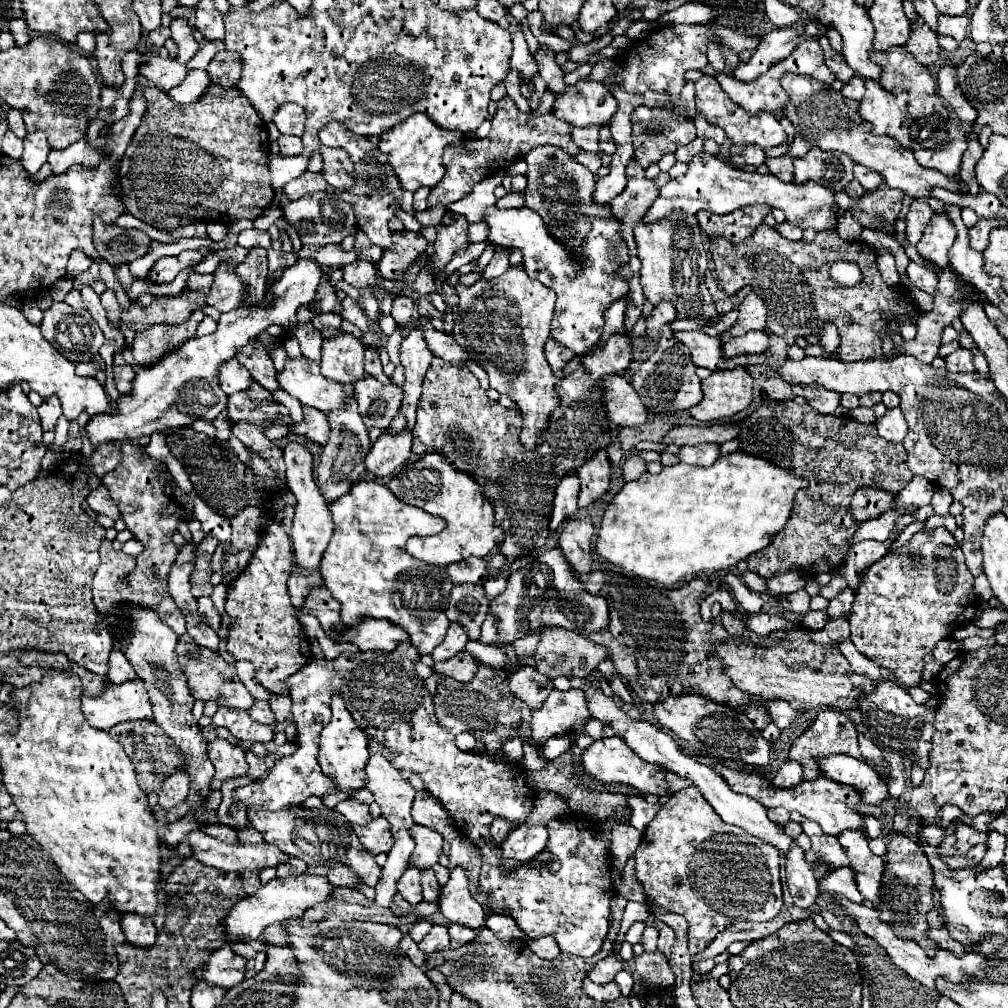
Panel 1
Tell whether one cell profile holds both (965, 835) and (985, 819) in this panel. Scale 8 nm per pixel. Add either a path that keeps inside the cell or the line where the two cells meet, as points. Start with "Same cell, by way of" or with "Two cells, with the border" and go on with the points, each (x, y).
Two cells, with the border (960, 820), (963, 821), (963, 823), (966, 823), (967, 826), (972, 826), (973, 828), (976, 828), (979, 832), (988, 833)

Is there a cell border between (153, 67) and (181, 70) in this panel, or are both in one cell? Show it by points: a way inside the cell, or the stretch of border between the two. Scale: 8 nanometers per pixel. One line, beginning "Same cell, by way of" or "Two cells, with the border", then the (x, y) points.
Same cell, by way of (167, 69)

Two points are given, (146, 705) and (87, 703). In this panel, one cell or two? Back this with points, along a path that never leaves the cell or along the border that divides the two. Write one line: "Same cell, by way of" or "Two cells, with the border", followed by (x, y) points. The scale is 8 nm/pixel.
Same cell, by way of (116, 705)

